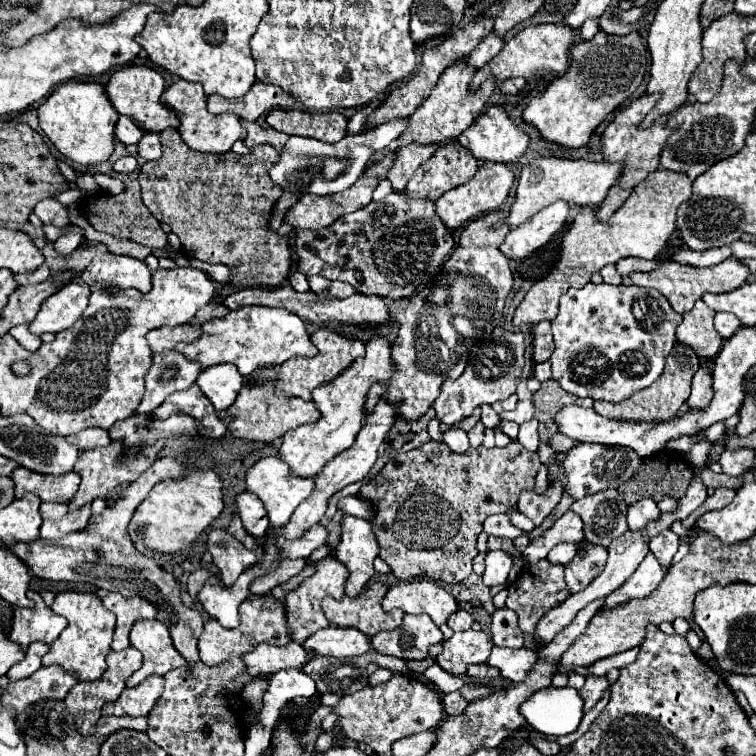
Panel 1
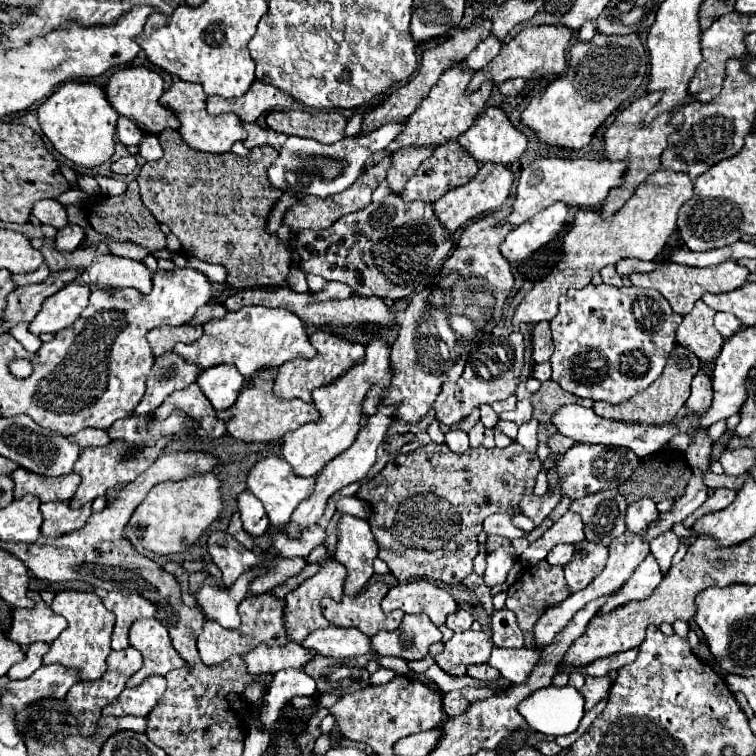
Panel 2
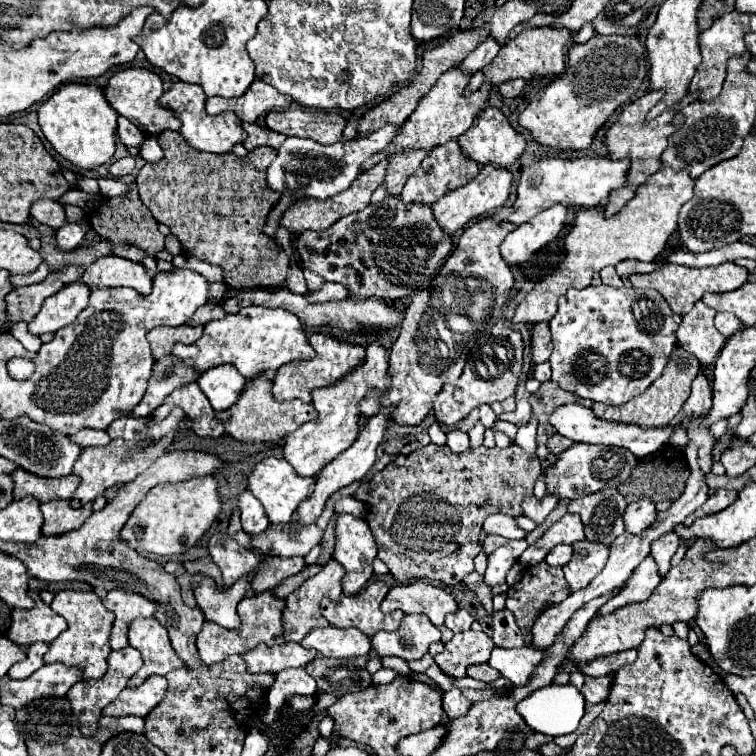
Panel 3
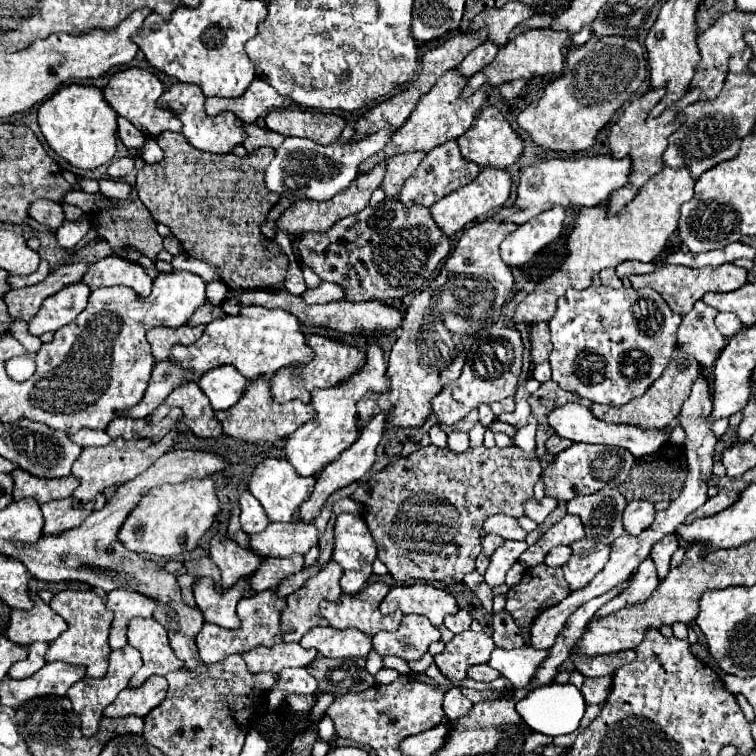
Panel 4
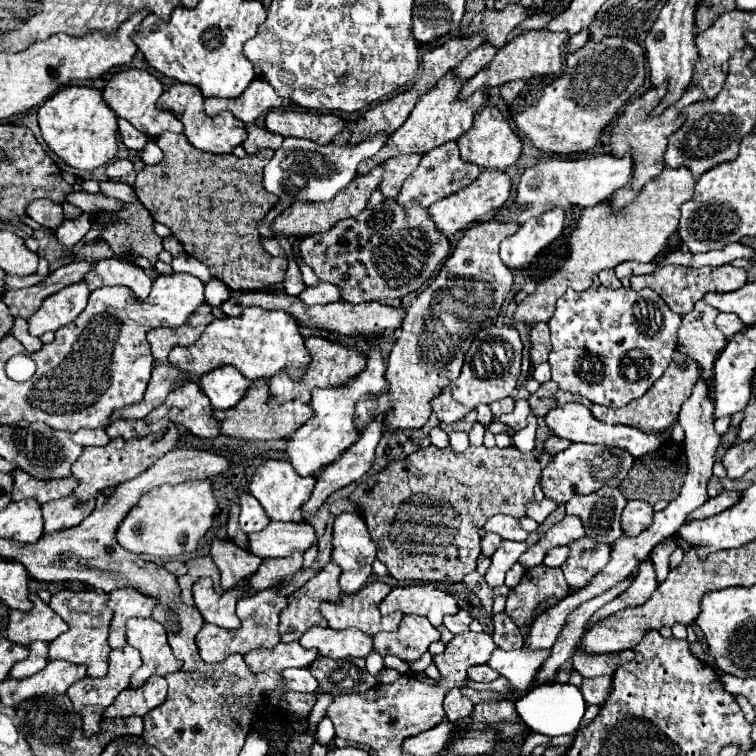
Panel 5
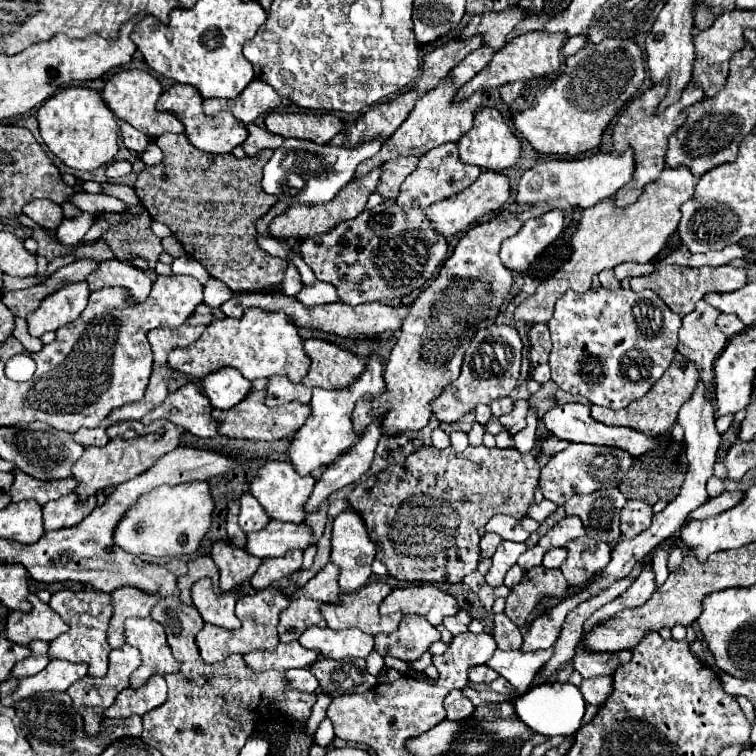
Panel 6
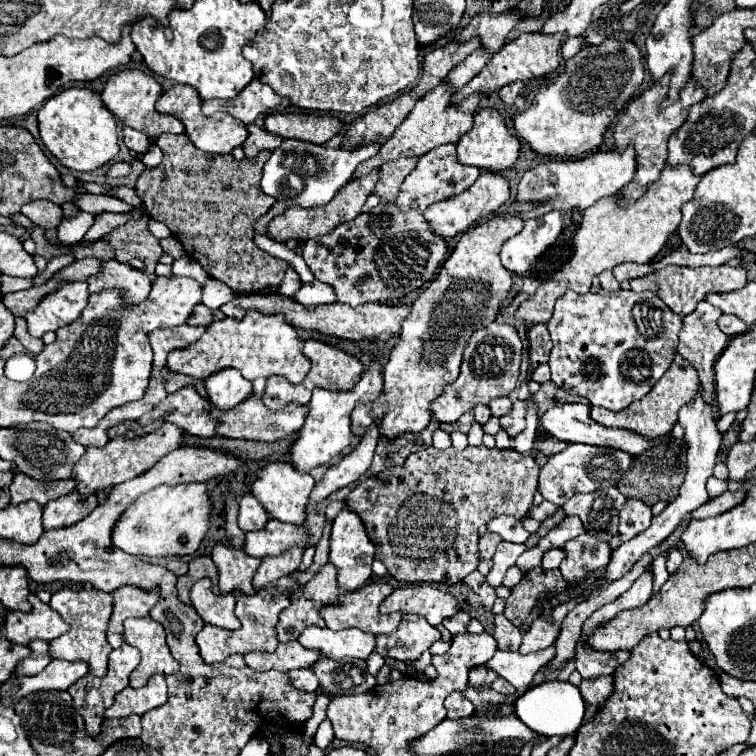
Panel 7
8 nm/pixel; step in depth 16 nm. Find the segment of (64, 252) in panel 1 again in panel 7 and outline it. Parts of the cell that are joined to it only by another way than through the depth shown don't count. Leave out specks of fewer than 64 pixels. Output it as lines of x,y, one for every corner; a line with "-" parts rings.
80,212
78,216
72,218
64,218
62,226
58,226
58,240
64,246
76,246
82,242
84,234
88,232
88,228
92,226
94,216
88,212

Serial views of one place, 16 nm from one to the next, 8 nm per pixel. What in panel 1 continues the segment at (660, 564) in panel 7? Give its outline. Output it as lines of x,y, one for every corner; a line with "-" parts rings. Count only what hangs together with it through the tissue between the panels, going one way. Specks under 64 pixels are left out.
664,530
664,532
656,534
656,536
652,536
650,552
658,556
660,564
670,564
672,556
678,550
678,544
680,544
680,538
672,530

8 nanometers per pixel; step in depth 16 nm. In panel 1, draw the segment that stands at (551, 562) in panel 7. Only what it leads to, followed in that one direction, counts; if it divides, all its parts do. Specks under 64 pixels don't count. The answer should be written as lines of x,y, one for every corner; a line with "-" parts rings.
558,544
558,546
554,546
552,550
550,550
550,554
548,554
548,560
550,562
560,562
560,564
568,564
574,556
576,556
576,552
578,552
578,544

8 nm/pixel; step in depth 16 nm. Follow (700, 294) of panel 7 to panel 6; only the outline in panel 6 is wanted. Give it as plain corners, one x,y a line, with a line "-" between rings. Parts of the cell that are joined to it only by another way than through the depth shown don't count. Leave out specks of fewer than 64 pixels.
730,264
724,266
704,266
704,268
686,268
686,266
664,266
648,276
636,276
630,280
630,288
640,292
644,288
650,288
654,292
658,292
660,298
664,298
664,302
670,306
672,312
686,316
688,312
694,310
694,304
698,300
704,298
704,294
708,292
734,292
738,288
742,288
746,284
746,270
744,268
734,268

